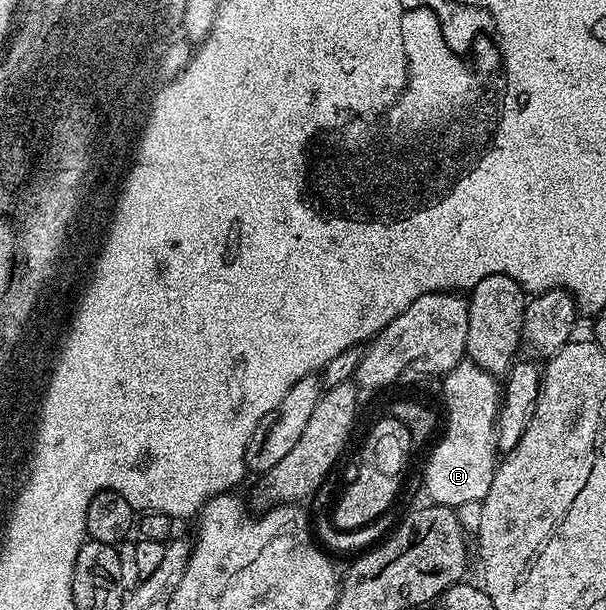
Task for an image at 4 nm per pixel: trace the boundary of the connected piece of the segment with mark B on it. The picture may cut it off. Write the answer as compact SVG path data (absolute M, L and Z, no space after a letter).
M464 359L452 371L445 374L442 385L442 397L446 400L446 417L444 413L444 429L446 434L437 438L438 446L430 453L426 461L426 493L436 505L457 507L464 503L482 501L488 495L488 487L492 487L494 470L500 460L498 452L498 411L500 408L500 385L495 374L484 371L476 362Z

